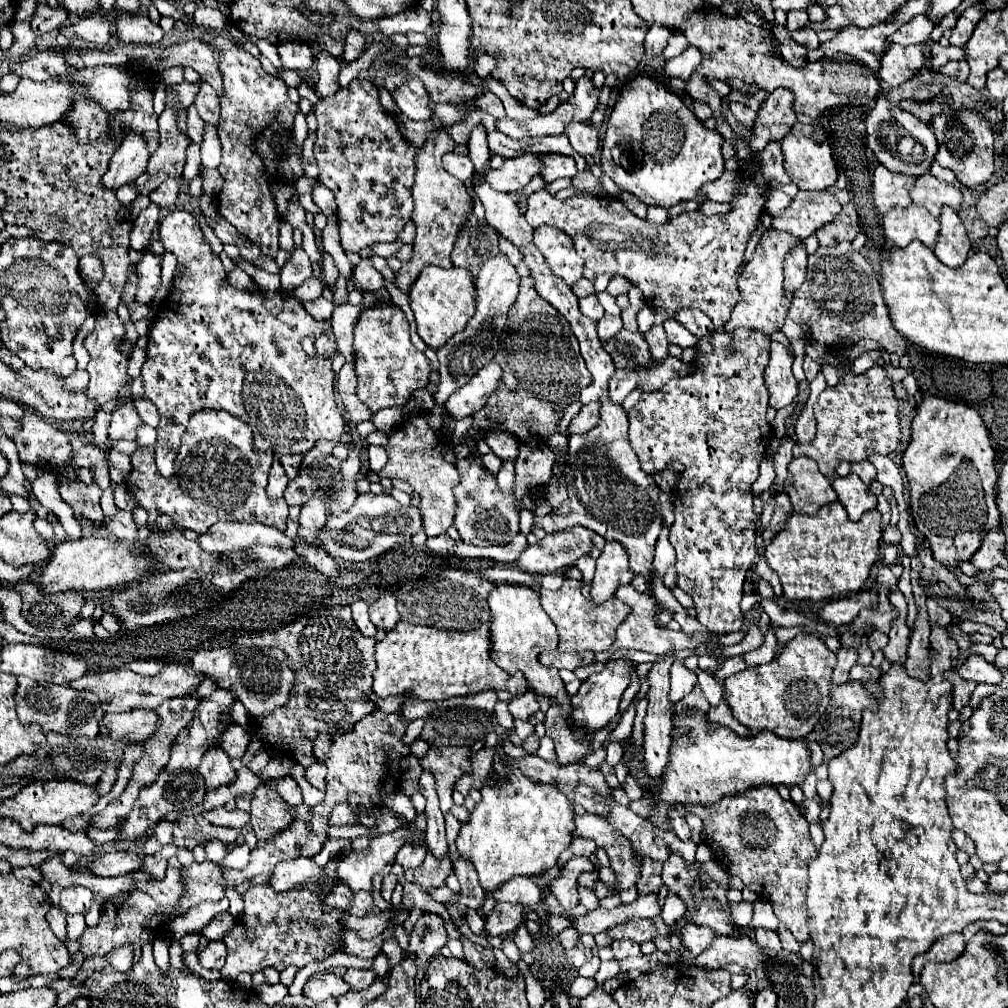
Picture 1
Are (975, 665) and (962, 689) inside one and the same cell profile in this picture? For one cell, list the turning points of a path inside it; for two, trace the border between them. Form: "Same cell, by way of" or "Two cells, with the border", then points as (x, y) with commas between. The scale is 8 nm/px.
Two cells, with the border (956, 670), (961, 677), (964, 677), (966, 680), (977, 682), (978, 684)

